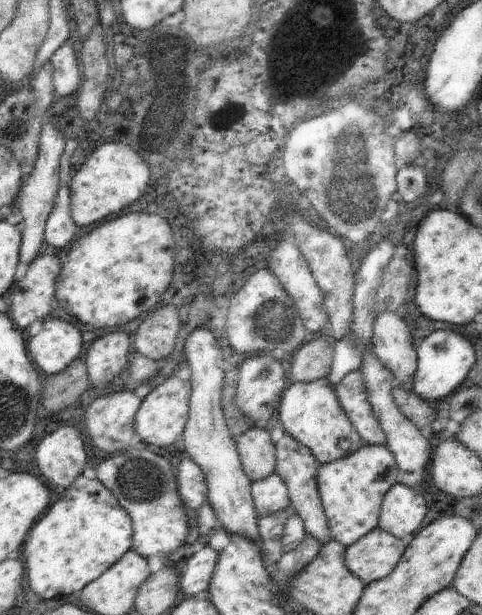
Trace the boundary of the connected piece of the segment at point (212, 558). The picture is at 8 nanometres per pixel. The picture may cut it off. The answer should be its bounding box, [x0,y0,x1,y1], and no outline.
[179,545,219,598]

